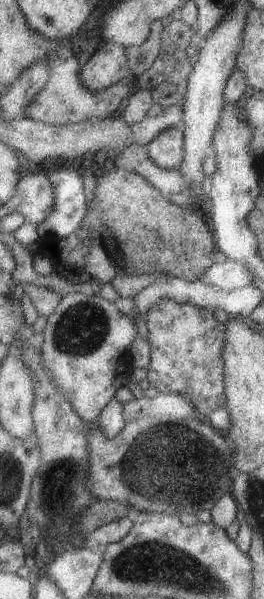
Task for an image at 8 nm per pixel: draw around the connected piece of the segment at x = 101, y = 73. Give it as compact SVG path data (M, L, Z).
M104 40L98 51L82 65L80 77L92 91L102 91L124 81L137 83L138 77L132 71L126 45Z

